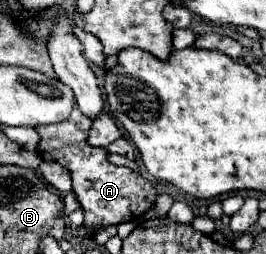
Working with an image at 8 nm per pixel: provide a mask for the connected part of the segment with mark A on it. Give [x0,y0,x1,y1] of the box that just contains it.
[36,107,158,233]

